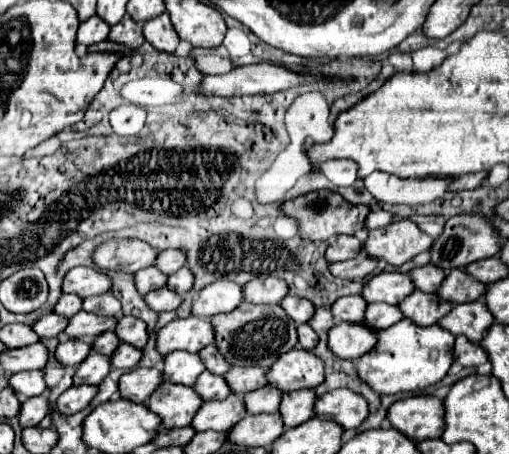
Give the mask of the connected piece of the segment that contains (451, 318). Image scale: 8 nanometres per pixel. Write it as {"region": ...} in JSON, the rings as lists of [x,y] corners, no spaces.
{"region":[[[483,301],[461,303],[451,309],[445,317],[441,317],[439,327],[447,329],[451,335],[465,335],[469,341],[479,343],[485,337],[489,325],[493,325],[493,315],[485,309]]]}

